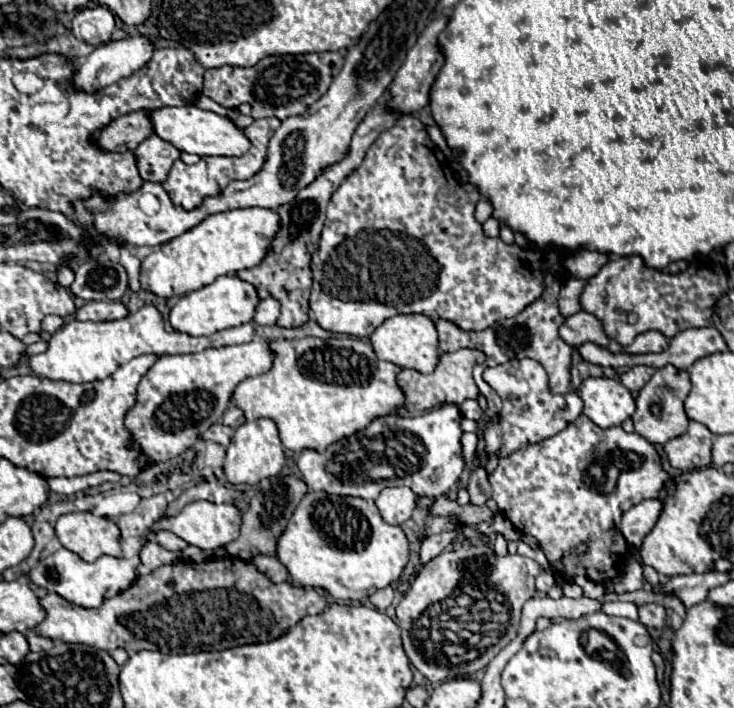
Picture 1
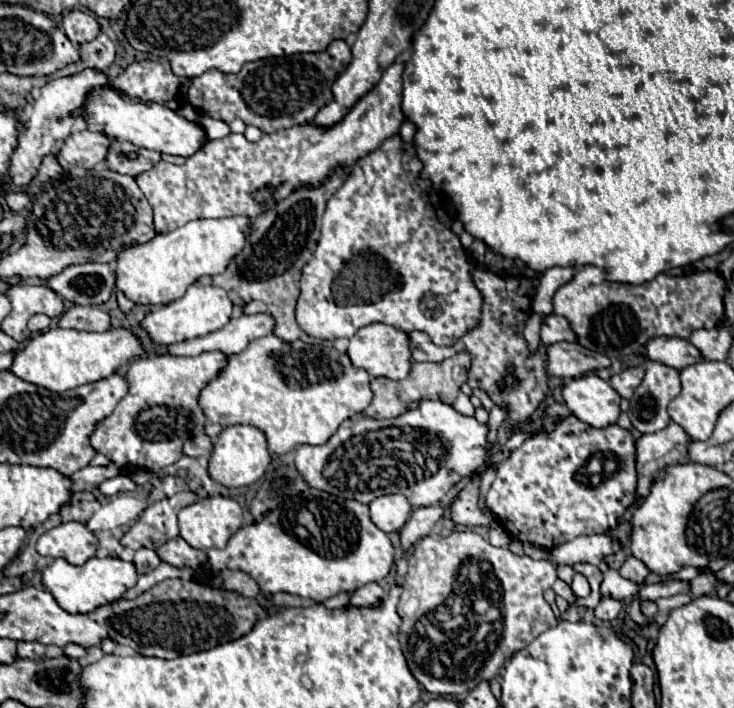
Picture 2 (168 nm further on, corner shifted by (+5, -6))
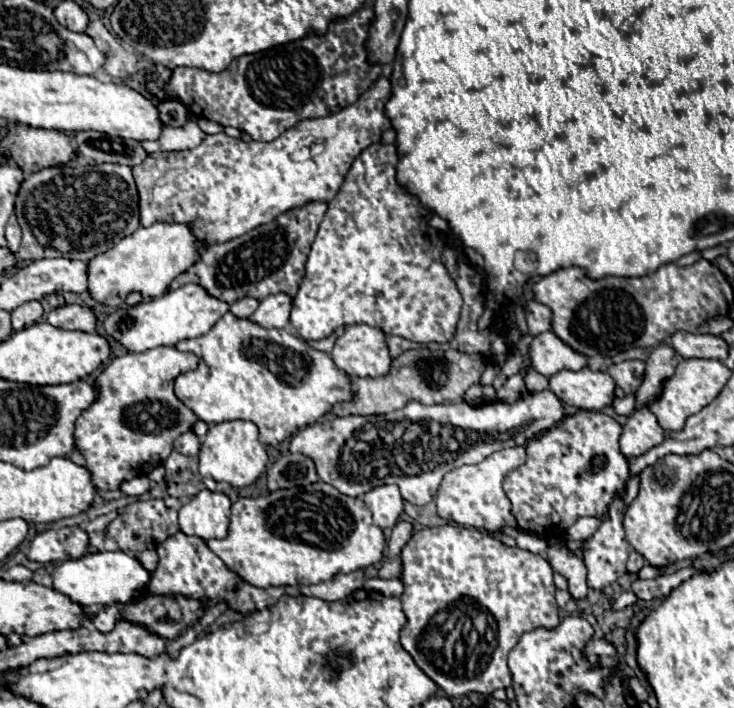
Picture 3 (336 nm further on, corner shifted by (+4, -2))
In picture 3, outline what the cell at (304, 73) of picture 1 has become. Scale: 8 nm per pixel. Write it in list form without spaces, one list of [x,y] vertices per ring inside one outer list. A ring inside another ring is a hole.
[[[364,5],[352,17],[332,21],[326,35],[310,35],[268,51],[242,55],[220,73],[178,67],[172,73],[172,95],[196,117],[236,127],[256,141],[272,141],[302,119],[324,117],[356,103],[380,77],[380,67],[368,63],[364,49],[372,17],[372,7]]]

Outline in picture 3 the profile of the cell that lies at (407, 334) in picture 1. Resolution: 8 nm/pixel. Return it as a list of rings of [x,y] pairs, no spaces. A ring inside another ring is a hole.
[[[364,323],[346,327],[332,349],[332,359],[350,377],[382,377],[392,367],[384,331]]]

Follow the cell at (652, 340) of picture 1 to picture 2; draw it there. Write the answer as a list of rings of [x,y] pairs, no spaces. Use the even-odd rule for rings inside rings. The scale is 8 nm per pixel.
[[[655,337],[645,347],[645,357],[653,361],[661,361],[675,369],[689,367],[699,363],[703,357],[699,355],[697,347],[691,347],[689,341],[679,337]]]

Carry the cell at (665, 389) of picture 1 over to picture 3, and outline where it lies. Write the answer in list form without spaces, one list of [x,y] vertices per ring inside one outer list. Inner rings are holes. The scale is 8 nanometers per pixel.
[[[666,343],[652,349],[646,361],[644,381],[636,391],[636,409],[648,409],[662,395],[664,381],[668,381],[674,375],[680,359],[682,357],[676,355],[676,351],[672,351],[672,347],[668,347]]]

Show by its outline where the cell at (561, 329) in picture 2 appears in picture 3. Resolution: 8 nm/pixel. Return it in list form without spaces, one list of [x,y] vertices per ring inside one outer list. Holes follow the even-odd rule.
[[[530,301],[526,307],[526,321],[528,321],[528,331],[536,337],[552,329],[552,311],[538,301]]]

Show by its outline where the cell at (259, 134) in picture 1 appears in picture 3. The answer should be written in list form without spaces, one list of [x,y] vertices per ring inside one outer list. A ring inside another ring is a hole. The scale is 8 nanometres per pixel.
[[[380,75],[356,103],[320,119],[304,119],[270,143],[246,143],[226,133],[216,133],[206,135],[198,147],[188,151],[148,155],[142,165],[134,167],[144,225],[156,221],[190,223],[200,243],[210,245],[240,237],[308,201],[330,201],[356,157],[372,143],[378,143],[390,127],[390,119],[384,113],[390,97],[390,79]],[[304,137],[320,139],[322,153],[298,159],[296,151],[304,147],[300,143]]]

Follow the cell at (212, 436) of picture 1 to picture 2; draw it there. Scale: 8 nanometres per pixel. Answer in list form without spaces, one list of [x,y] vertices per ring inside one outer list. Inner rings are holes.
[[[197,435],[185,441],[183,445],[183,453],[189,457],[209,457],[211,455],[211,439],[207,435]]]

